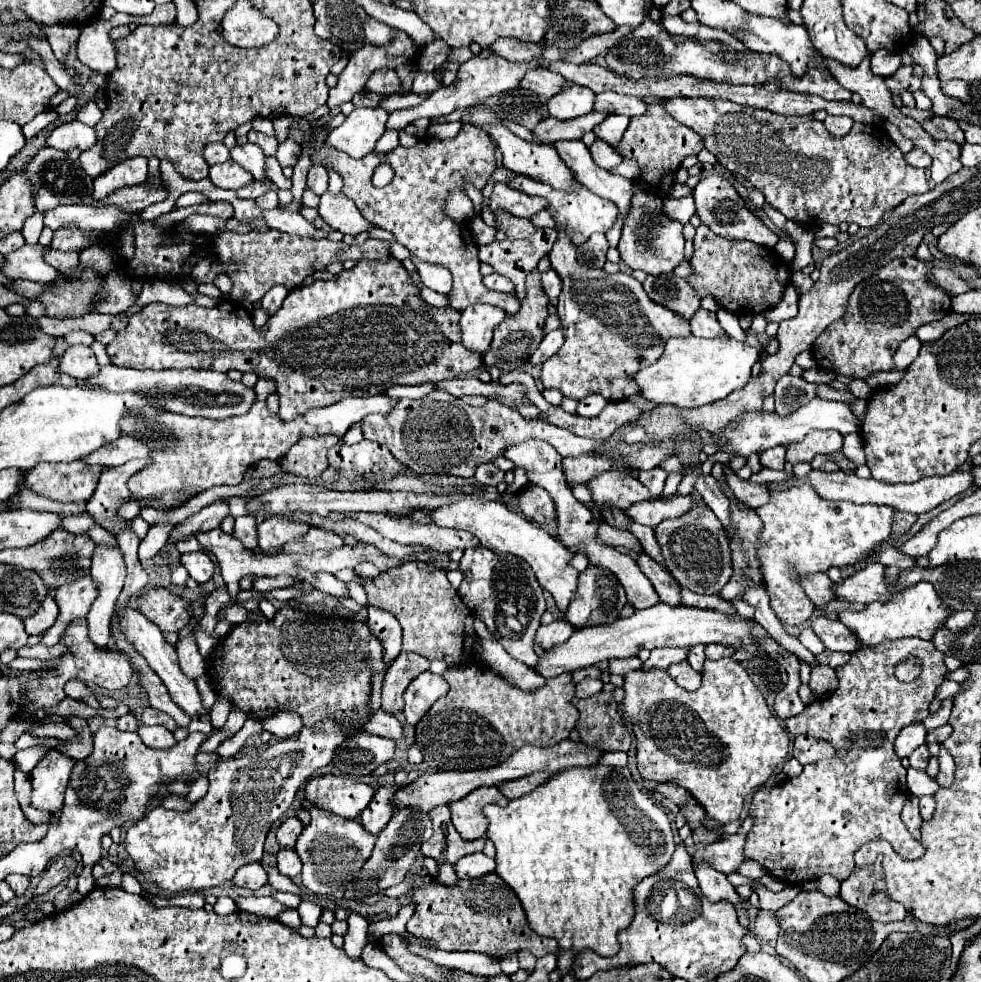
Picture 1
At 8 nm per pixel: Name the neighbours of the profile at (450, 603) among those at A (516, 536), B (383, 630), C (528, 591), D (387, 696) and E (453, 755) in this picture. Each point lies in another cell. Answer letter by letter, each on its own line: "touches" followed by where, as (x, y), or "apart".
A: apart
B: touches (396, 619)
C: touches (465, 604)
D: touches (416, 653)
E: touches (461, 664)

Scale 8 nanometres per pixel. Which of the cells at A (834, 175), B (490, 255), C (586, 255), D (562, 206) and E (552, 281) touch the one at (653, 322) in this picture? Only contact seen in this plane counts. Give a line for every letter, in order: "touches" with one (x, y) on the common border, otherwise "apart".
A: apart
B: touches (554, 242)
C: touches (582, 264)
D: touches (567, 234)
E: touches (560, 279)

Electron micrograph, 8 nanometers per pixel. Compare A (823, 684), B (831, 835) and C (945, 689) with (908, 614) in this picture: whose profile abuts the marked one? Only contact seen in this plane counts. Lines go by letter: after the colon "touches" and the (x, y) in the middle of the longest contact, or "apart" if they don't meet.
A: apart
B: touches (898, 638)
C: apart

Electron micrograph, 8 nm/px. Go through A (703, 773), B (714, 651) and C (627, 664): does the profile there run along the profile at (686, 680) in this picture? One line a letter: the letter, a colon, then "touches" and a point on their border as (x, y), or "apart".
A: touches (680, 685)
B: apart
C: apart

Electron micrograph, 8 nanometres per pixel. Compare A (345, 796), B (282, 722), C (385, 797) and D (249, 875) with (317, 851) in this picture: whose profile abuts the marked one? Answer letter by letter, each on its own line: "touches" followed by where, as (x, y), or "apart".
A: touches (329, 811)
B: apart
C: touches (365, 829)
D: apart

